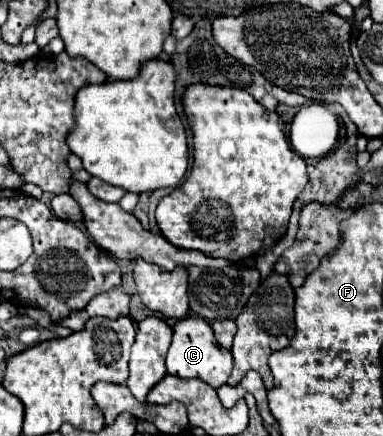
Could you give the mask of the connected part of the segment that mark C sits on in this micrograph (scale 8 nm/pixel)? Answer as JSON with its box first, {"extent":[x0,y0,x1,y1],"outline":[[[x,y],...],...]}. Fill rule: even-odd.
{"extent":[166,315,234,389],"outline":[[[192,315],[192,317],[180,319],[174,325],[174,337],[172,337],[172,345],[168,349],[168,357],[166,357],[166,369],[170,375],[198,377],[198,379],[206,381],[208,385],[212,385],[214,389],[218,389],[218,387],[226,385],[226,379],[232,373],[232,367],[234,367],[232,353],[218,347],[212,327],[204,319],[198,319],[198,315]]]}

